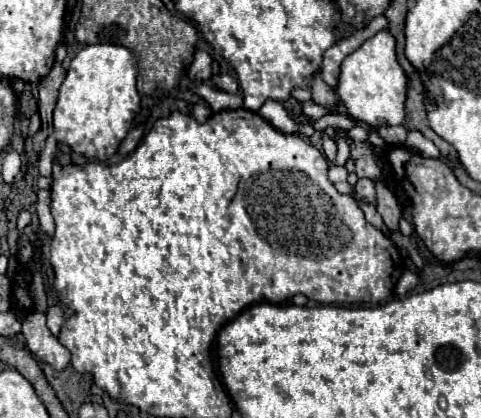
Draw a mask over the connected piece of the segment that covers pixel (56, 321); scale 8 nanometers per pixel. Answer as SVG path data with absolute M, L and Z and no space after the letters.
M52 304L48 308L48 328L50 328L50 332L54 336L58 336L62 322L64 322L64 310L62 310L62 306L60 304Z

